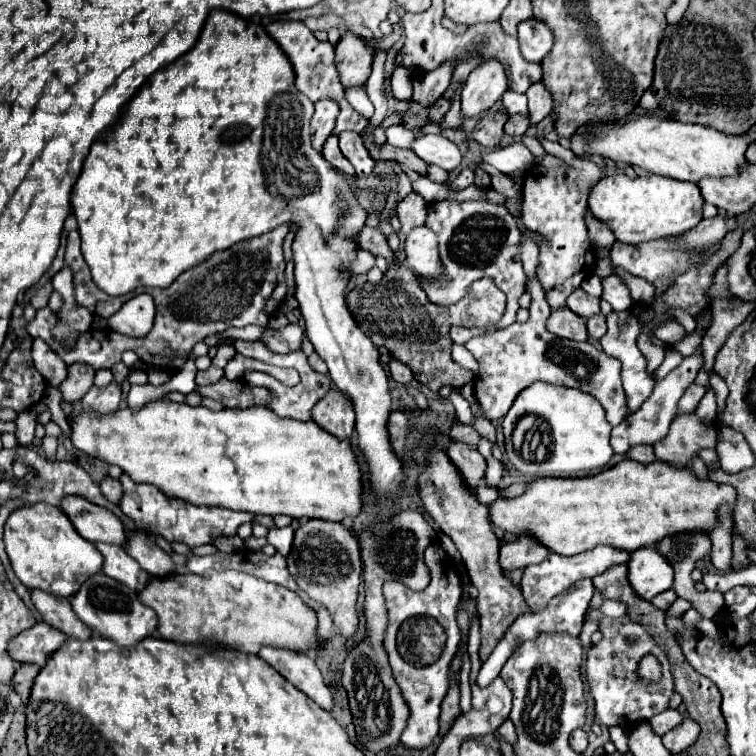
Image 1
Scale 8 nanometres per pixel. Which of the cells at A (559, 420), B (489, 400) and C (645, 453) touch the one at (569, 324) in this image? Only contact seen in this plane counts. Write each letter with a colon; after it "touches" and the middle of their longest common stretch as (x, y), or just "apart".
A: apart
B: touches (557, 335)
C: apart

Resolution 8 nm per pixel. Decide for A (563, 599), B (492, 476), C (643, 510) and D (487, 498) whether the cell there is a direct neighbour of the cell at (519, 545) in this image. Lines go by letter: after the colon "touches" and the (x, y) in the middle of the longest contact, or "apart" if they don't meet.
A: apart
B: apart
C: touches (536, 539)
D: apart

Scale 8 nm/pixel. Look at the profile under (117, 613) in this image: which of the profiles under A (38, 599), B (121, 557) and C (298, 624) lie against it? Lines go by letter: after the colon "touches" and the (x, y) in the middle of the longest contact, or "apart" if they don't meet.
A: touches (78, 616)
B: touches (119, 581)
C: touches (149, 607)

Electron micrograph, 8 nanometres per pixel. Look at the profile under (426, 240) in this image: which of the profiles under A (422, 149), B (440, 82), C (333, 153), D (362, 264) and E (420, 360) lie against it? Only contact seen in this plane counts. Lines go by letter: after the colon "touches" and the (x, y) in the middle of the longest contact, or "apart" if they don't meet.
A: apart
B: apart
C: apart
D: apart
E: touches (412, 271)

